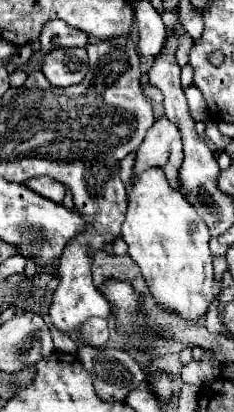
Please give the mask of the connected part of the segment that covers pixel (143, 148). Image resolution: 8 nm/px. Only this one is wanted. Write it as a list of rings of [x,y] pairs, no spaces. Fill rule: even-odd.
[[[162,117],[148,129],[144,141],[136,151],[132,181],[142,171],[148,171],[150,167],[160,167],[164,169],[164,175],[168,177],[168,183],[172,185],[172,189],[178,189],[180,193],[184,193],[178,181],[178,169],[182,165],[182,157],[184,155],[182,155],[180,131],[174,123]]]

